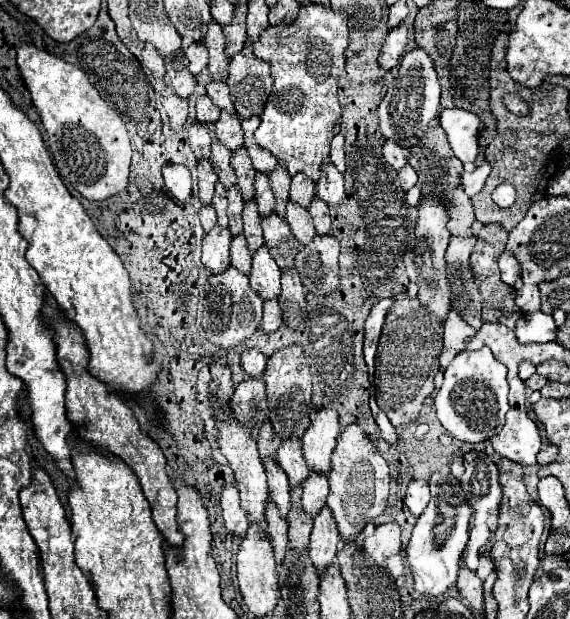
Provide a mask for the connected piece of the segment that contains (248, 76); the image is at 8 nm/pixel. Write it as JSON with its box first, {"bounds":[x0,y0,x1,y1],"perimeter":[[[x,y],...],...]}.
{"bounds":[228,53,272,119],"perimeter":[[[238,53],[230,61],[228,75],[230,97],[242,119],[262,115],[264,103],[272,91],[270,65],[254,57],[254,53]]]}

